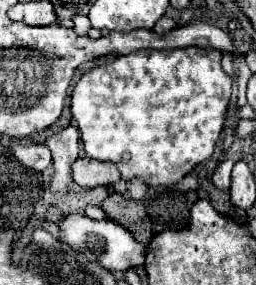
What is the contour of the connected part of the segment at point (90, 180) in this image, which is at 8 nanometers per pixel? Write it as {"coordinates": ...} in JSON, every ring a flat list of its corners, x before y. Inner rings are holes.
{"coordinates":[[77,158,71,166,71,178,83,188,111,186,121,180,121,174,113,162,99,162,91,158]]}

